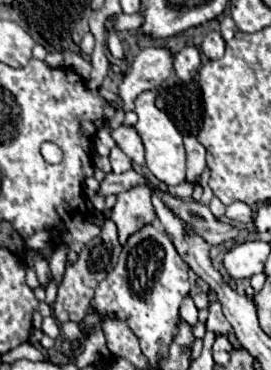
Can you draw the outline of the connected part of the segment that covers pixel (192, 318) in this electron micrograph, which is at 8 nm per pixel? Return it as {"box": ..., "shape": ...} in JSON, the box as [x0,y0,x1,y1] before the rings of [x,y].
{"box":[181,295,197,329],"shape":[[[187,295],[187,297],[183,299],[183,303],[181,303],[181,321],[189,323],[191,329],[193,329],[195,323],[197,323],[197,307],[195,307],[195,303],[193,303],[193,299],[191,299],[189,295]]]}

